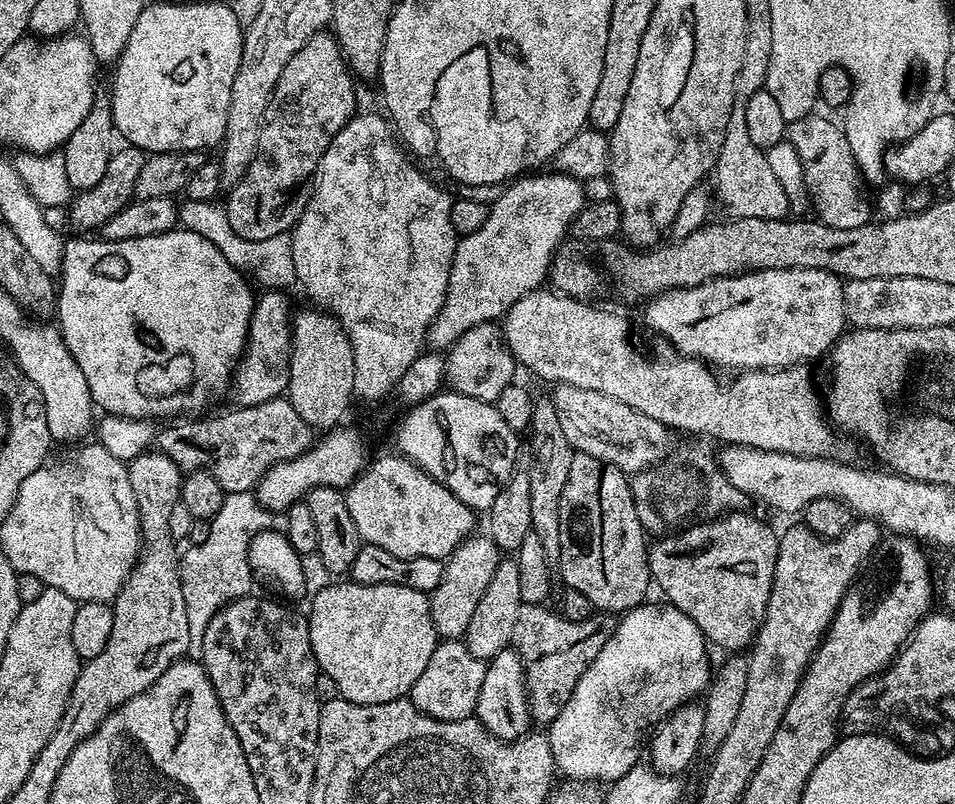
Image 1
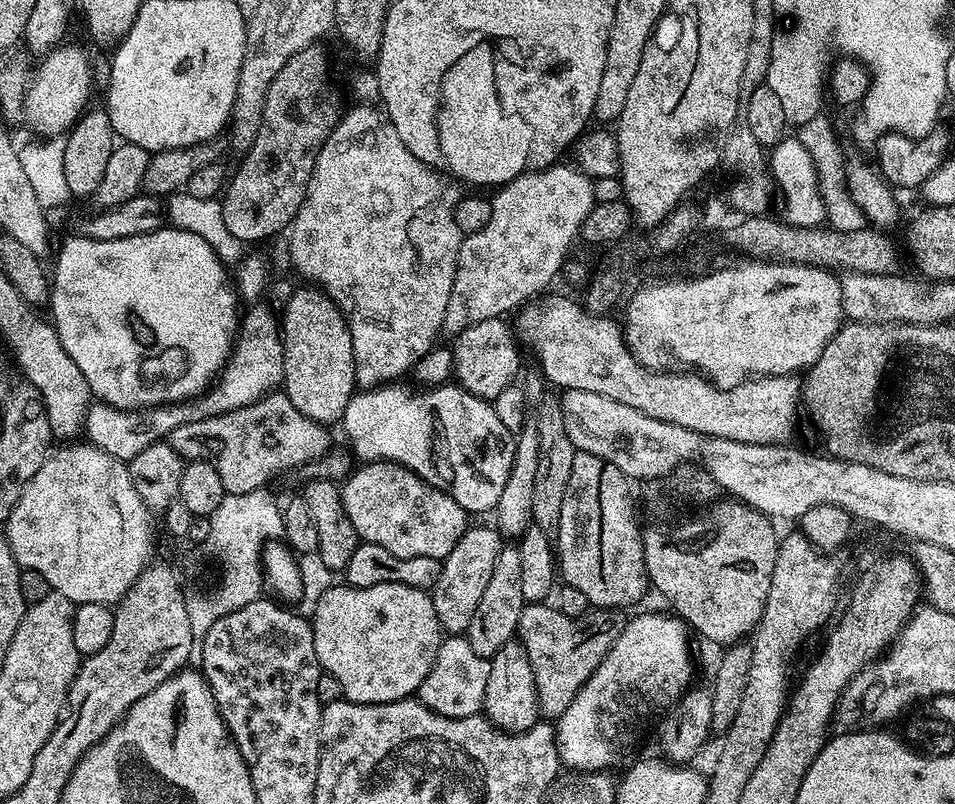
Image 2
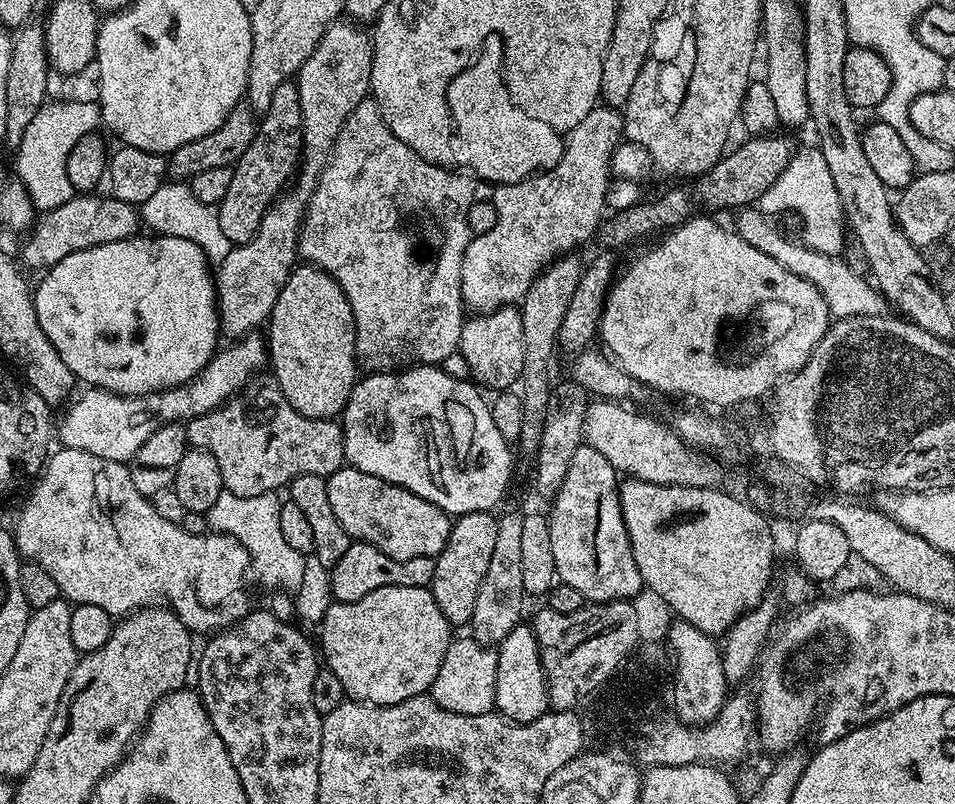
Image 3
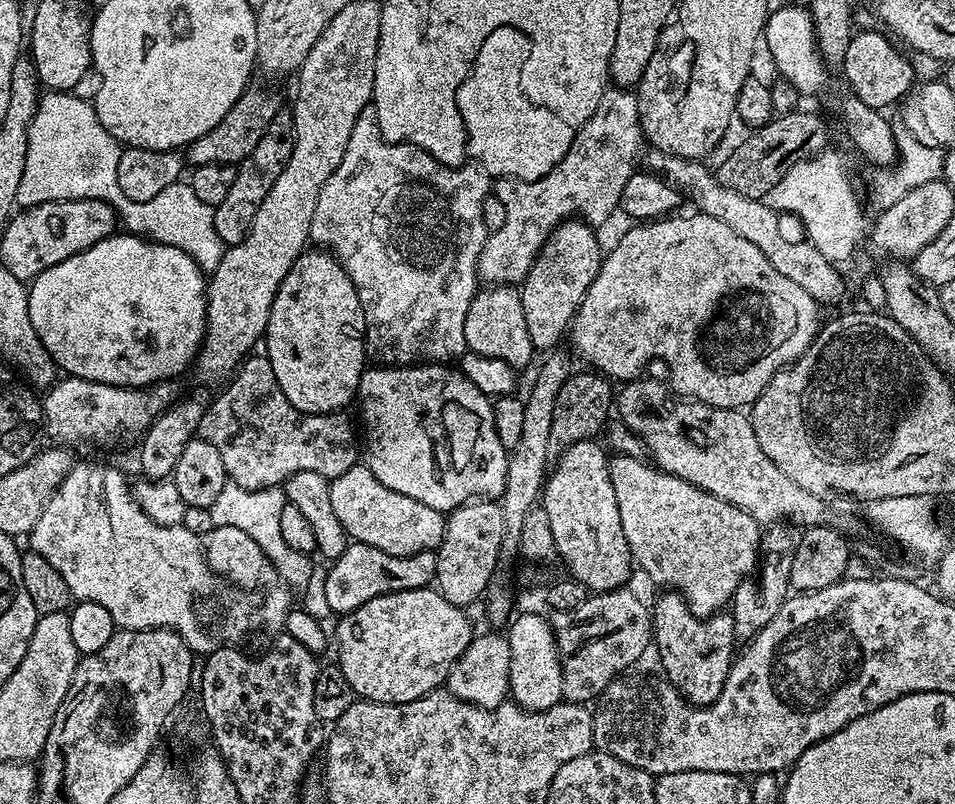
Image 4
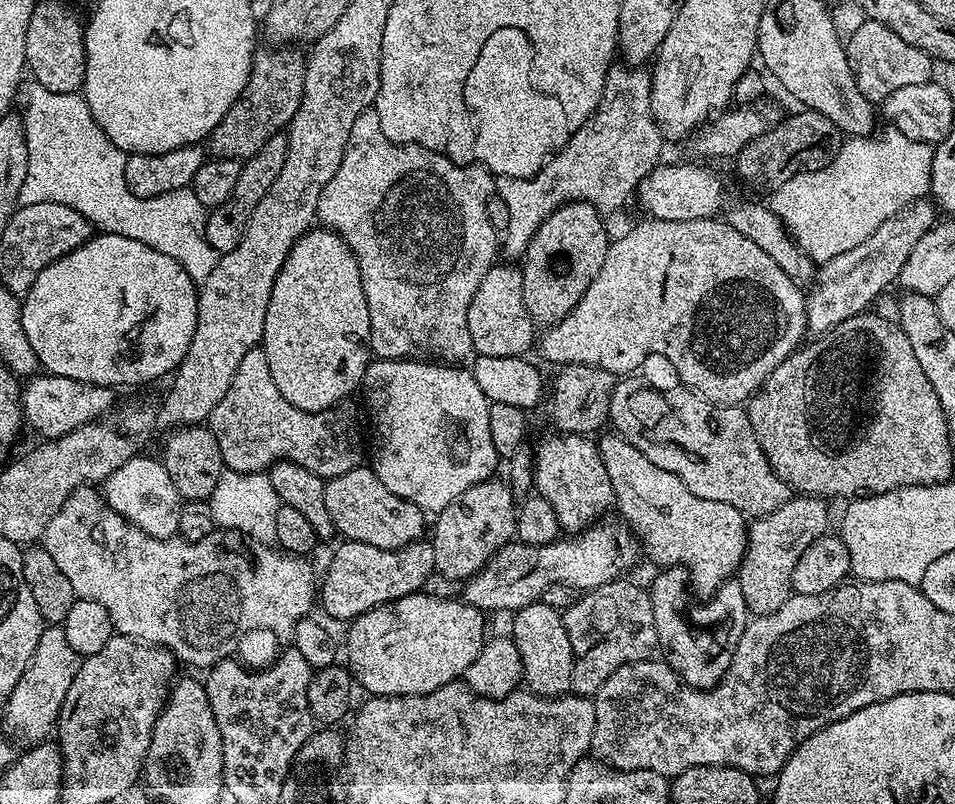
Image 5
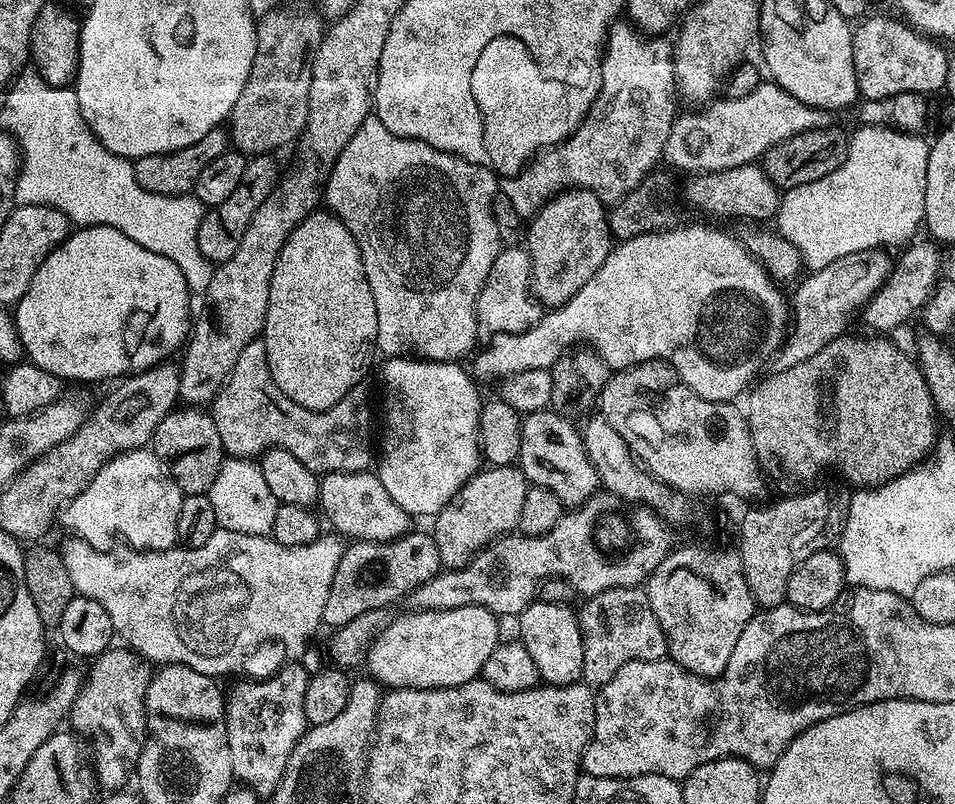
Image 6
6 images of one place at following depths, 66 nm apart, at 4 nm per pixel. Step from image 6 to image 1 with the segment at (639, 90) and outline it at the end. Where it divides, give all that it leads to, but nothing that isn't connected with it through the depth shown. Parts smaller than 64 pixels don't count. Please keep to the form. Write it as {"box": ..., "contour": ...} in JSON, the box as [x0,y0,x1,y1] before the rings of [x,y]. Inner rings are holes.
{"box":[427,170,584,351],"contour":[[[549,170],[541,176],[521,175],[501,191],[500,197],[488,209],[486,222],[474,234],[457,239],[454,262],[450,266],[450,282],[446,286],[446,302],[434,322],[428,327],[427,345],[435,351],[447,350],[474,326],[496,322],[526,294],[537,291],[549,279],[556,251],[565,243],[576,215],[584,209],[584,185],[572,176]]]}

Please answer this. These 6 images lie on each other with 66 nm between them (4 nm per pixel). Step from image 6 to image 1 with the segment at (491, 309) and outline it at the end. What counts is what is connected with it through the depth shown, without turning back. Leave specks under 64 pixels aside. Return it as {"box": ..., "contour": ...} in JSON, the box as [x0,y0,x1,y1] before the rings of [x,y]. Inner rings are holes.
{"box":[444,322,518,404],"contour":[[[489,322],[468,330],[451,348],[444,361],[444,379],[453,392],[478,398],[487,404],[495,404],[498,394],[506,390],[516,379],[518,365],[507,344],[502,342],[502,332],[495,323]]]}

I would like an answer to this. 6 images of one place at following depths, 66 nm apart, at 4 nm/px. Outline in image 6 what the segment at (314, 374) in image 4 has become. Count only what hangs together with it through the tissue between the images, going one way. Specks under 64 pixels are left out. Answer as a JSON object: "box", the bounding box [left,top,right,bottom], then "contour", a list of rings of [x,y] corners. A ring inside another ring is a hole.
{"box":[262,210,378,412],"contour":[[[317,210],[311,212],[303,222],[300,223],[290,234],[290,238],[282,246],[278,254],[278,262],[274,266],[274,274],[270,278],[270,302],[266,306],[266,318],[264,319],[264,330],[262,339],[266,346],[266,362],[270,366],[270,374],[274,382],[278,382],[278,390],[286,394],[298,406],[306,406],[306,410],[321,412],[334,402],[342,402],[342,398],[351,388],[361,387],[364,375],[368,372],[368,367],[372,364],[372,352],[377,351],[376,347],[376,327],[378,326],[378,310],[374,306],[374,294],[370,290],[370,282],[366,278],[366,270],[362,262],[362,254],[358,250],[358,242],[350,234],[350,230],[339,218],[333,216],[327,210]]]}

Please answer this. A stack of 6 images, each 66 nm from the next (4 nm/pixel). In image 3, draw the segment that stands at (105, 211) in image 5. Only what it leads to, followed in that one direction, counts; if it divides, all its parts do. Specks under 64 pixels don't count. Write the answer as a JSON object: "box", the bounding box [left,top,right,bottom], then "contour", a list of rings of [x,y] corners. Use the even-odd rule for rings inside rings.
{"box":[15,100,234,266],"contour":[[[60,100],[57,104],[45,103],[38,114],[34,114],[34,122],[26,126],[26,134],[20,147],[15,149],[15,175],[24,184],[30,194],[30,202],[38,210],[47,210],[62,206],[62,202],[71,200],[74,191],[67,178],[68,152],[86,135],[95,133],[101,127],[100,106],[92,100]],[[165,182],[155,191],[154,196],[149,198],[144,204],[139,205],[138,211],[140,219],[145,225],[148,224],[153,233],[161,236],[173,236],[174,238],[186,238],[186,242],[194,242],[208,255],[209,261],[213,265],[219,266],[230,254],[234,245],[230,238],[222,231],[222,226],[218,222],[218,214],[213,205],[194,198],[191,187],[184,182]]]}

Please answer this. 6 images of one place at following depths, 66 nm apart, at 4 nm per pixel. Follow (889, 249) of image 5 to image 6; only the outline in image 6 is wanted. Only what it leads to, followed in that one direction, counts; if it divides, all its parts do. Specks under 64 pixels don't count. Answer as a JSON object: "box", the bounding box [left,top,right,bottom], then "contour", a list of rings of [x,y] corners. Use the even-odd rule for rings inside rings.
{"box":[770,248,894,372],"contour":[[[879,248],[850,254],[808,275],[792,297],[790,331],[780,351],[770,361],[771,371],[781,372],[790,366],[798,366],[798,362],[814,358],[822,346],[849,331],[848,318],[857,309],[858,312],[865,307],[891,274],[894,260],[885,252],[885,249]]]}

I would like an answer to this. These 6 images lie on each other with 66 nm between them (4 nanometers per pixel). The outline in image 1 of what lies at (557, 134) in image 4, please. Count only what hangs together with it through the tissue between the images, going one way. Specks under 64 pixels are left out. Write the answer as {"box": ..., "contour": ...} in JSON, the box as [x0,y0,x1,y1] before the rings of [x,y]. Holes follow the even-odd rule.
{"box":[430,47,526,186],"contour":[[[487,47],[466,50],[458,62],[446,66],[442,70],[442,78],[438,78],[434,98],[432,99],[432,111],[430,119],[434,126],[436,135],[435,155],[440,156],[444,168],[460,183],[460,186],[482,186],[483,184],[503,185],[511,182],[525,171],[526,161],[526,130],[518,118],[503,120],[496,116],[492,109],[494,97],[492,95],[492,74],[494,65],[490,59],[490,52]]]}

